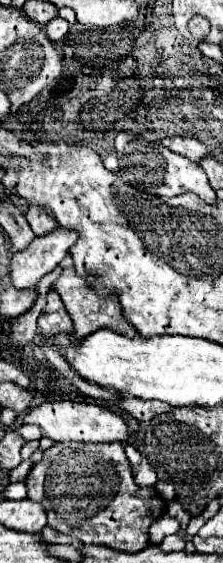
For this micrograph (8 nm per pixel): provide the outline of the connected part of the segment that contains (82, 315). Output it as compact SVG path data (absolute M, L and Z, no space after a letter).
M74 267L64 269L64 271L60 273L60 277L56 279L56 285L52 285L52 289L62 297L64 305L66 305L66 311L70 313L70 317L72 317L72 321L74 321L74 337L76 337L78 341L82 341L84 337L88 337L88 335L94 333L96 329L112 329L114 333L120 333L120 335L126 335L126 337L134 337L136 329L134 329L134 327L128 323L128 319L124 317L116 295L102 299L84 279L80 279L80 277L76 275Z

